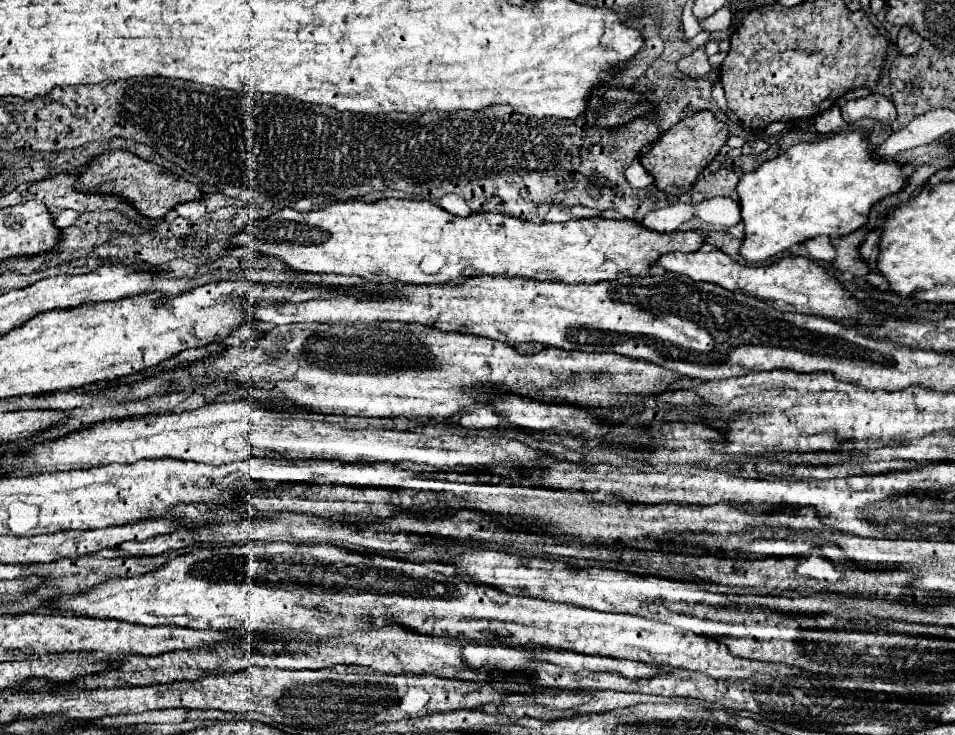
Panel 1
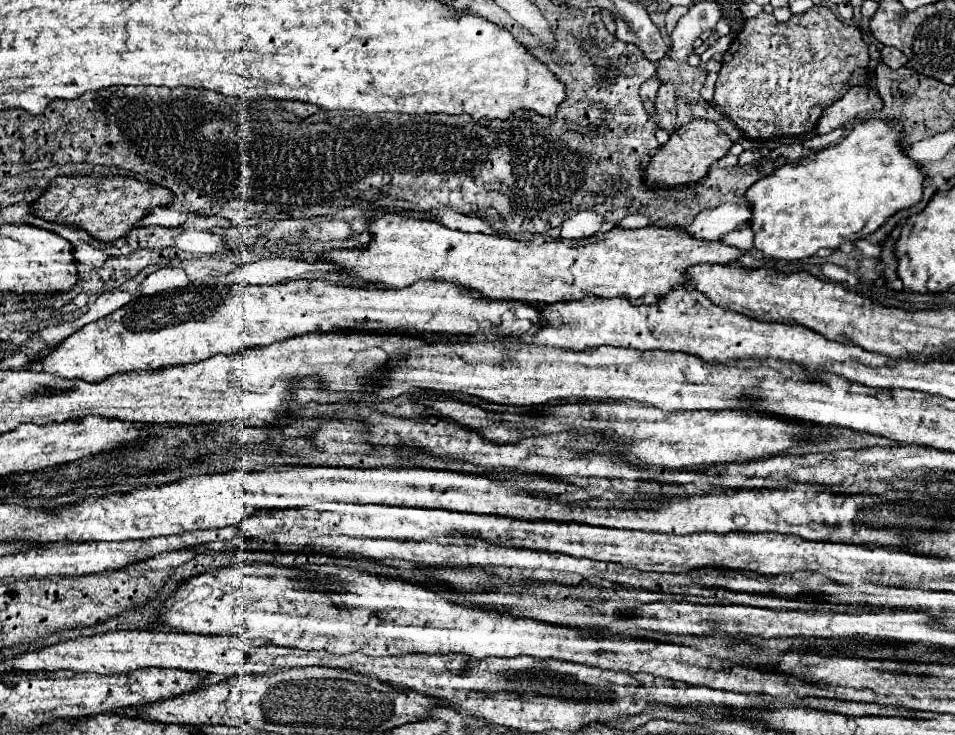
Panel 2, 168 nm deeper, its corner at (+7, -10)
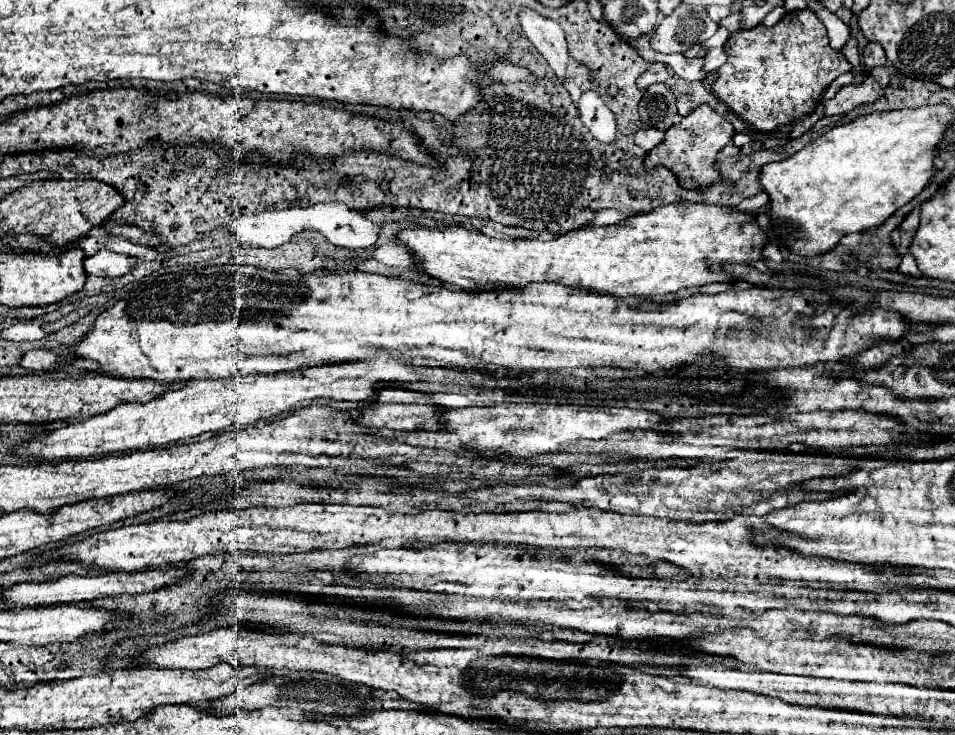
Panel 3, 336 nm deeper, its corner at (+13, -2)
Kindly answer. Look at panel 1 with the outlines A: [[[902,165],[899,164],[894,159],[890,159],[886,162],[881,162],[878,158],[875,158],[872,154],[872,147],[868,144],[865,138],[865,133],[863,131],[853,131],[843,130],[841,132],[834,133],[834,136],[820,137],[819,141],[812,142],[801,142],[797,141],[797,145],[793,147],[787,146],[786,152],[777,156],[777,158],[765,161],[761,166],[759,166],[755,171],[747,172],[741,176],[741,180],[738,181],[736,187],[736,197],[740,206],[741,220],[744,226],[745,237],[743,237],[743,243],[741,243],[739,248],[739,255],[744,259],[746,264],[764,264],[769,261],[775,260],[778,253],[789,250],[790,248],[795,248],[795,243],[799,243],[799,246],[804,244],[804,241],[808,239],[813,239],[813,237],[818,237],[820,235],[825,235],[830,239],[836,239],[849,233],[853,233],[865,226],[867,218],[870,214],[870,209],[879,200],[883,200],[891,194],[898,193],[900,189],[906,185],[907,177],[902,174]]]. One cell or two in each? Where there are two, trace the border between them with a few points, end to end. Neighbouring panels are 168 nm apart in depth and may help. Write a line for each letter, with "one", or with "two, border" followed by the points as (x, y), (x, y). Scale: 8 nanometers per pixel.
A: one

